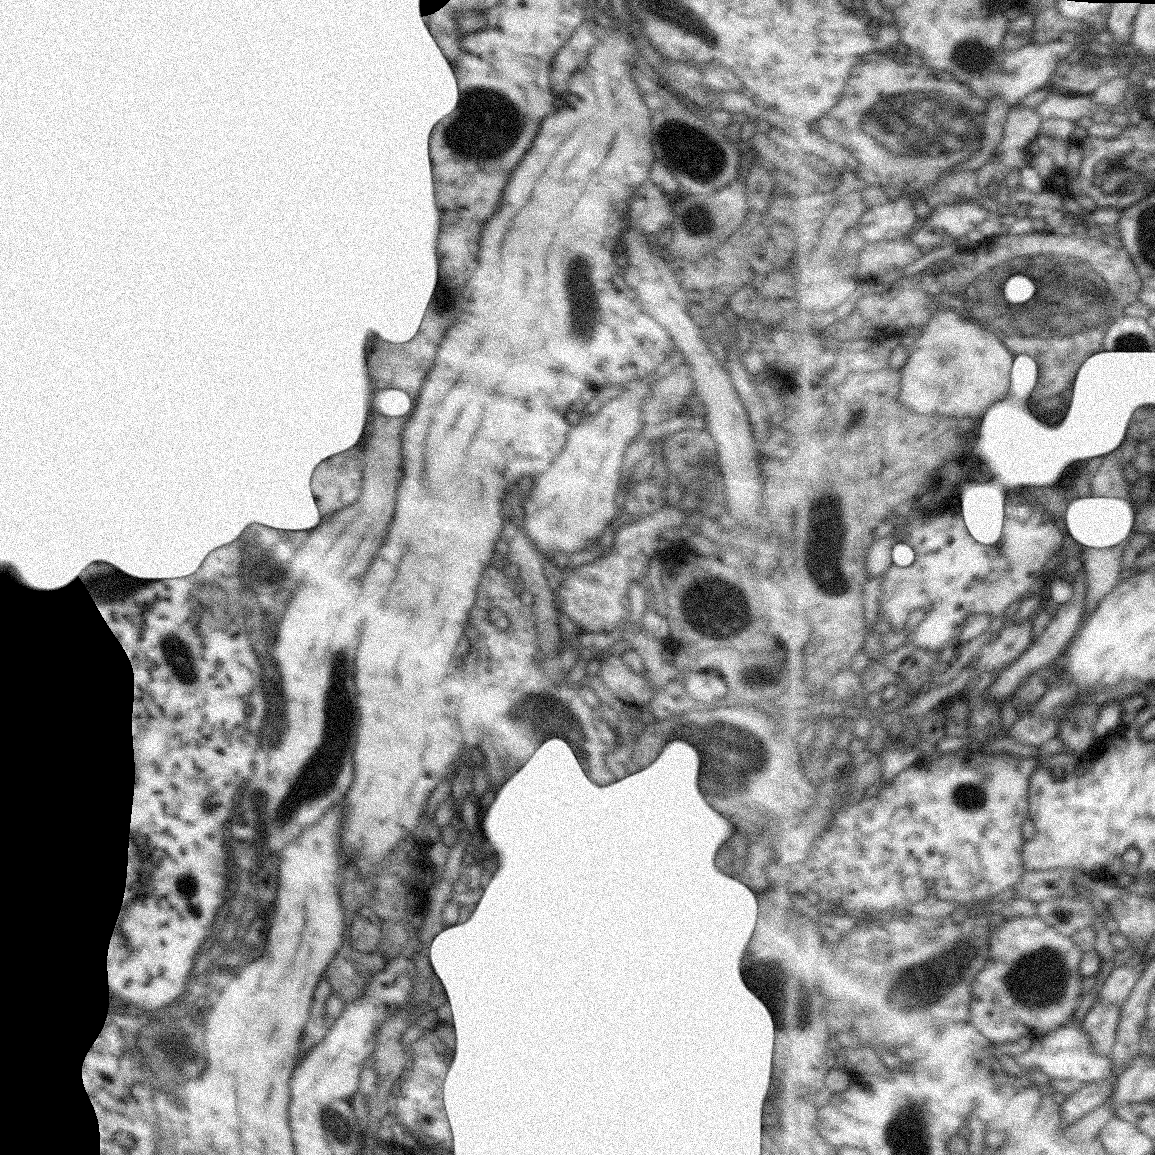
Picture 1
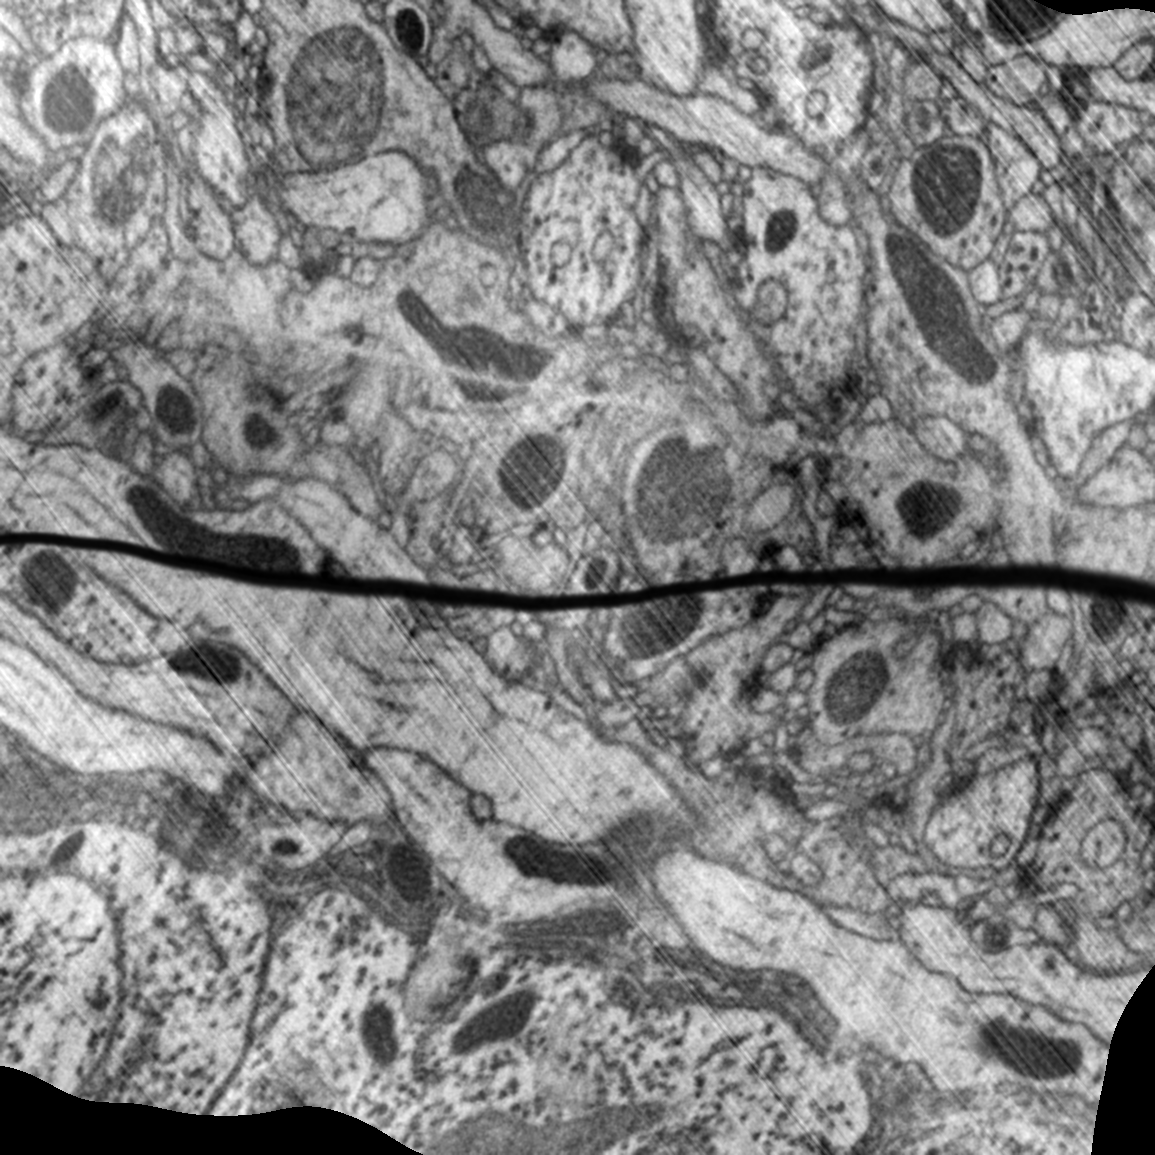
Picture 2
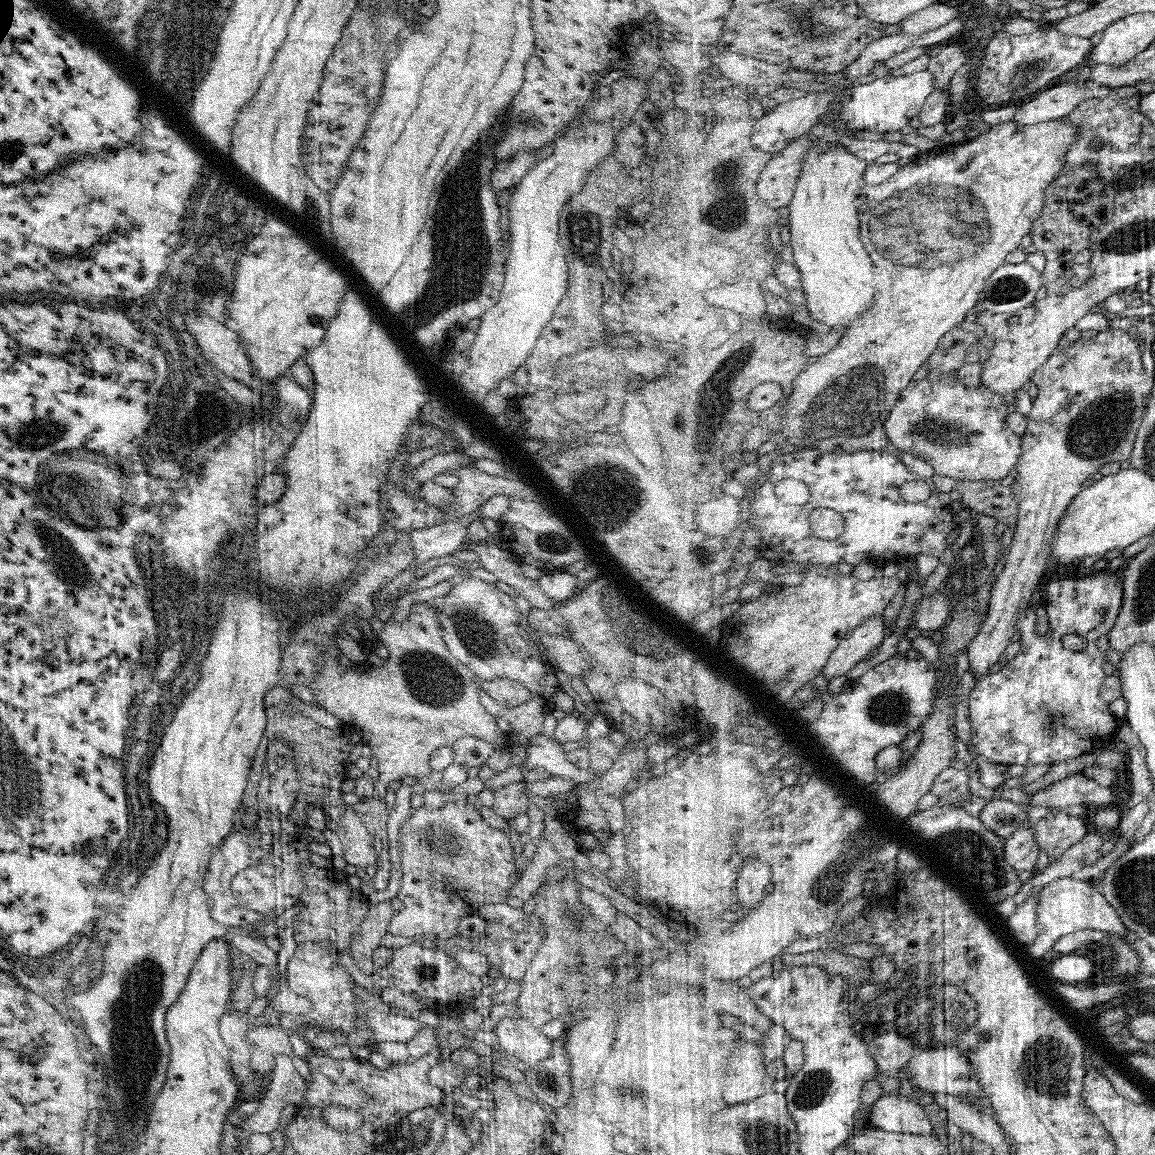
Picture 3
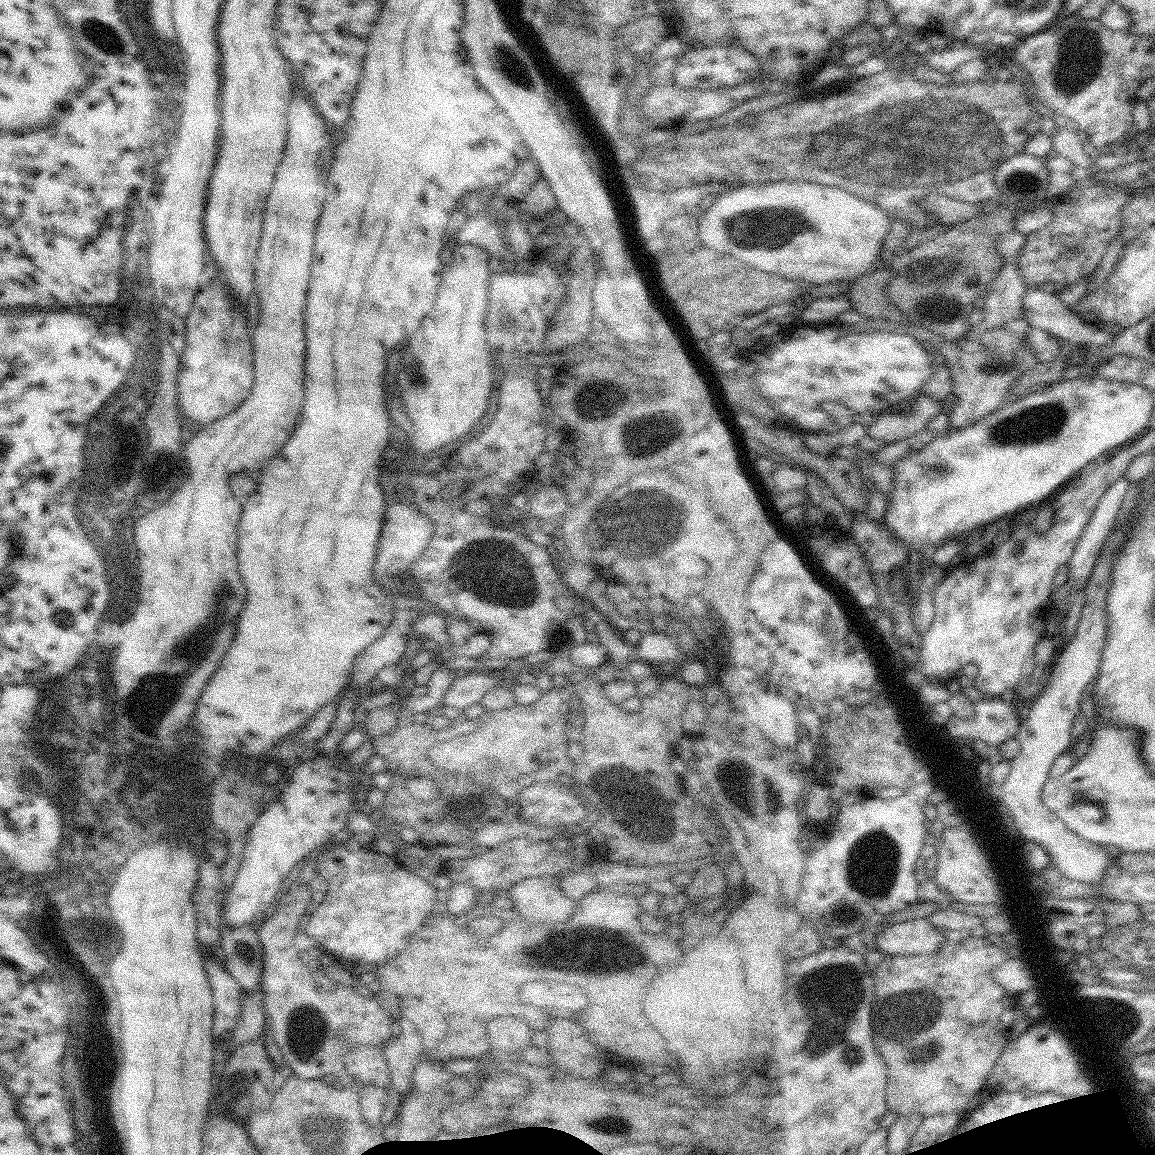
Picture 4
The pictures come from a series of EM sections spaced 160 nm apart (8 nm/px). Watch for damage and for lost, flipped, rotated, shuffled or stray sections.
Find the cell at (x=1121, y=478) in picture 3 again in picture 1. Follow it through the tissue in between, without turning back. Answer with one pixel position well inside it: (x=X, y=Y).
(x=1149, y=624)

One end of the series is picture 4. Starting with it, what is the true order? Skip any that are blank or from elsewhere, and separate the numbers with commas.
4, 1, 2, 3

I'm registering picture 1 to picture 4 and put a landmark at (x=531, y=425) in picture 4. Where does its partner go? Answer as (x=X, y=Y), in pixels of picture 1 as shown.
(x=639, y=601)

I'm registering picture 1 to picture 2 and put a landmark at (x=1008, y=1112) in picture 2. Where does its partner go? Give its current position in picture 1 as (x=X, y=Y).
(x=178, y=1152)

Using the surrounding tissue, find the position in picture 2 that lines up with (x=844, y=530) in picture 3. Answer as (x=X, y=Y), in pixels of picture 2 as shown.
(x=612, y=235)

